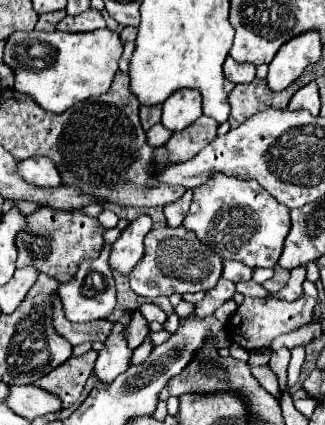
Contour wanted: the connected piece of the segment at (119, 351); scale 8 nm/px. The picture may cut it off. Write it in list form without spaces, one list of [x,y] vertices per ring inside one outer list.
[[[130,311],[124,313],[118,321],[114,321],[114,327],[104,341],[104,347],[98,351],[96,375],[104,383],[110,383],[112,379],[116,379],[116,375],[126,371],[130,365],[132,349],[128,349],[126,335],[124,335],[128,323],[130,323]]]

